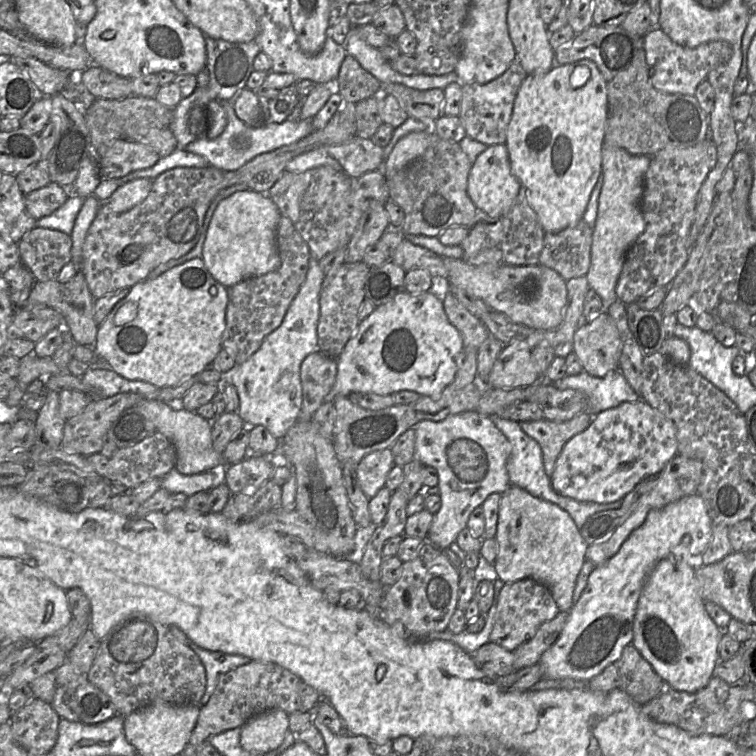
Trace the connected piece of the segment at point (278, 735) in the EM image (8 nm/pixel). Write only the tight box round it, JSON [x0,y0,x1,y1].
[240,711,289,755]

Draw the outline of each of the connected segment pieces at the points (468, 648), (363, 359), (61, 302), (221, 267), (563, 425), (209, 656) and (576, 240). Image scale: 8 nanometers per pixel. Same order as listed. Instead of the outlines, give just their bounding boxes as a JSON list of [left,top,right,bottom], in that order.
[[423,596,499,653],[328,290,463,402],[18,271,99,348],[202,191,281,288],[519,412,592,478],[189,640,251,706],[539,219,593,281]]

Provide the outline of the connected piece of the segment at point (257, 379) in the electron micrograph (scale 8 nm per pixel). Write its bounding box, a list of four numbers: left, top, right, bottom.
[224,254,324,440]

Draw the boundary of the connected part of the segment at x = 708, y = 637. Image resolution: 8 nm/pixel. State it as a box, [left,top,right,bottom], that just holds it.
[631,557,722,693]

